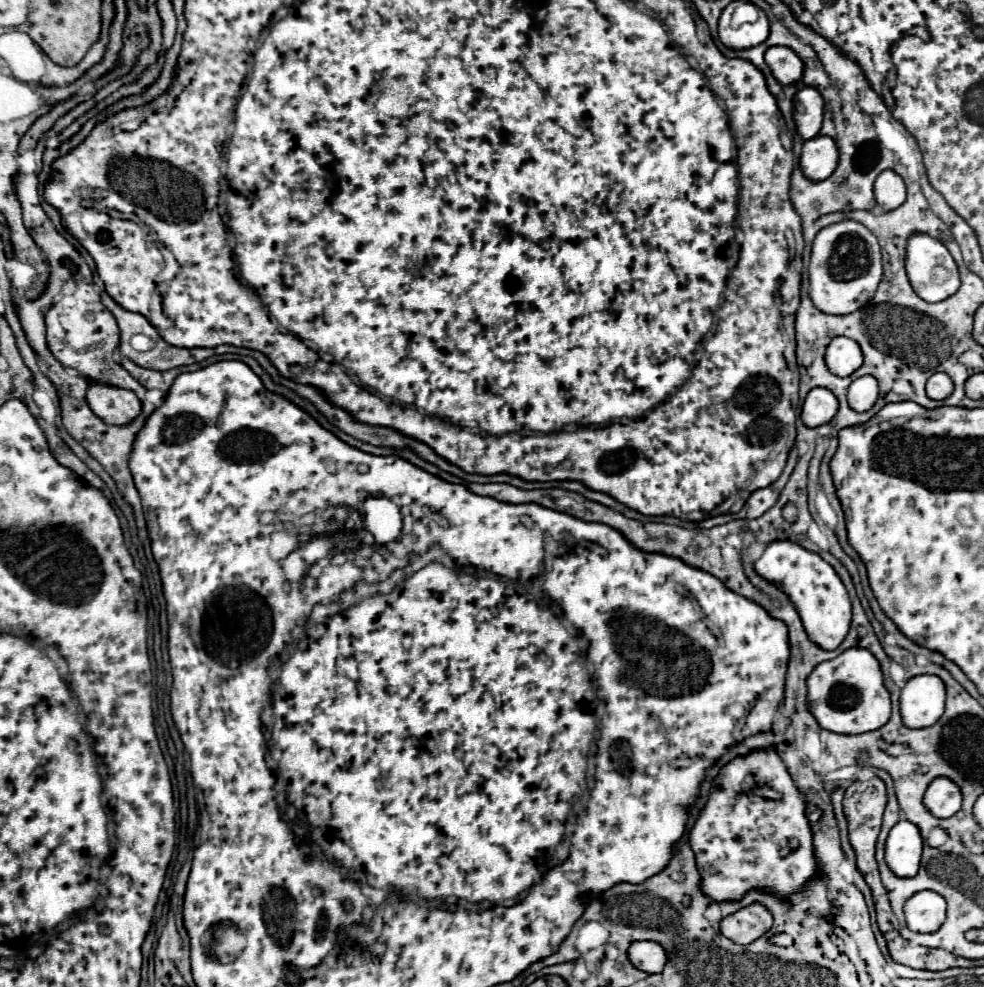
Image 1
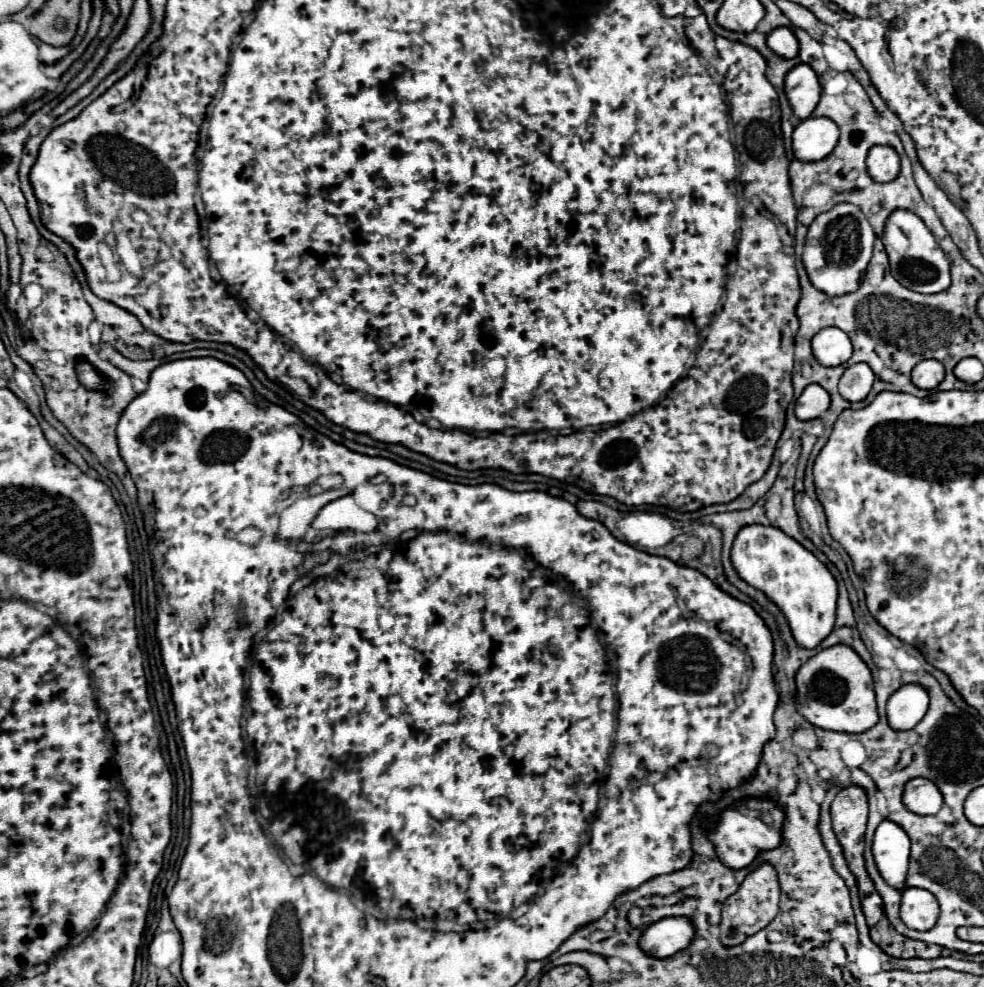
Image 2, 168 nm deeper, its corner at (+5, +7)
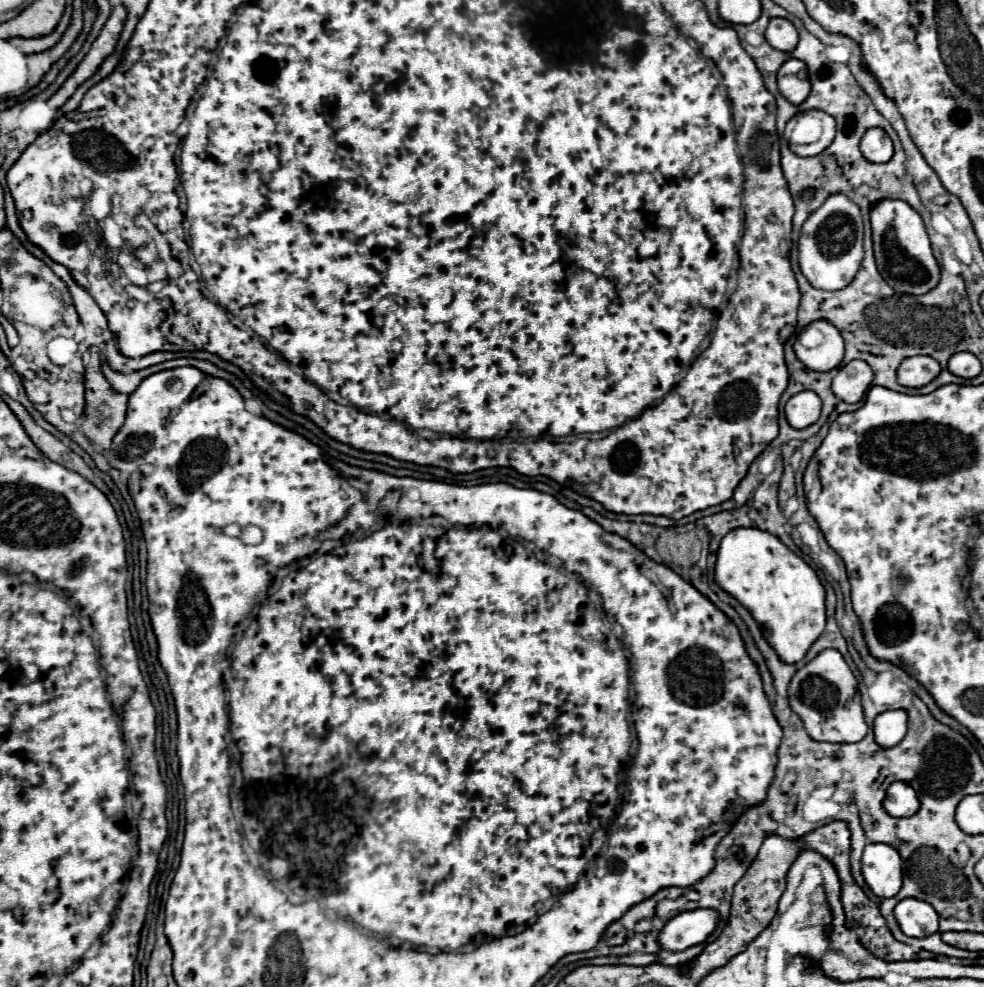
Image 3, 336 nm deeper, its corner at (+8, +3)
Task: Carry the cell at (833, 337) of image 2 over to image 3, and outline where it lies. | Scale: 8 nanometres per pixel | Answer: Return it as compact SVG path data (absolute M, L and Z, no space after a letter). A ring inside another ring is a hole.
M826 320L808 324L796 338L796 358L810 370L828 372L842 362L844 340L840 332Z

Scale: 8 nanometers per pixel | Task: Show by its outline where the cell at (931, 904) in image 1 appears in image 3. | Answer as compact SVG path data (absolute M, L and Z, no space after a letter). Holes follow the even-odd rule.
M904 898L896 904L894 916L906 936L926 938L938 932L938 914L928 902L916 898Z

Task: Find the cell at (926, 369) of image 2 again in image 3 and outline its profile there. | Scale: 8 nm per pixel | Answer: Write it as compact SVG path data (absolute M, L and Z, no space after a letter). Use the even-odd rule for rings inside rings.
M914 356L902 360L896 374L898 374L898 384L920 388L932 382L940 374L940 364L930 356Z

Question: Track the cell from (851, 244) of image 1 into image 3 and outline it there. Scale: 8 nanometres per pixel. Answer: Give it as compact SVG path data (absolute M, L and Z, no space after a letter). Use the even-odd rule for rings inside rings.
M830 194L826 202L802 224L798 240L798 262L802 274L820 290L840 290L848 286L862 262L862 236L864 226L860 208L844 194Z

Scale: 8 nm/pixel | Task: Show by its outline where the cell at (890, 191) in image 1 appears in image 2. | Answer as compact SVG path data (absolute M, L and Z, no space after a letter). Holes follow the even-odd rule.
M873 146L867 156L867 172L875 182L891 182L899 174L899 156L889 146Z

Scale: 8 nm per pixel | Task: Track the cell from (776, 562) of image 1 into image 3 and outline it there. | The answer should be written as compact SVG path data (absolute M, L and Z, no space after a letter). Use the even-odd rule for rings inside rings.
M758 528L730 530L716 554L714 582L752 614L784 664L800 662L824 630L824 588L818 574L770 532Z

